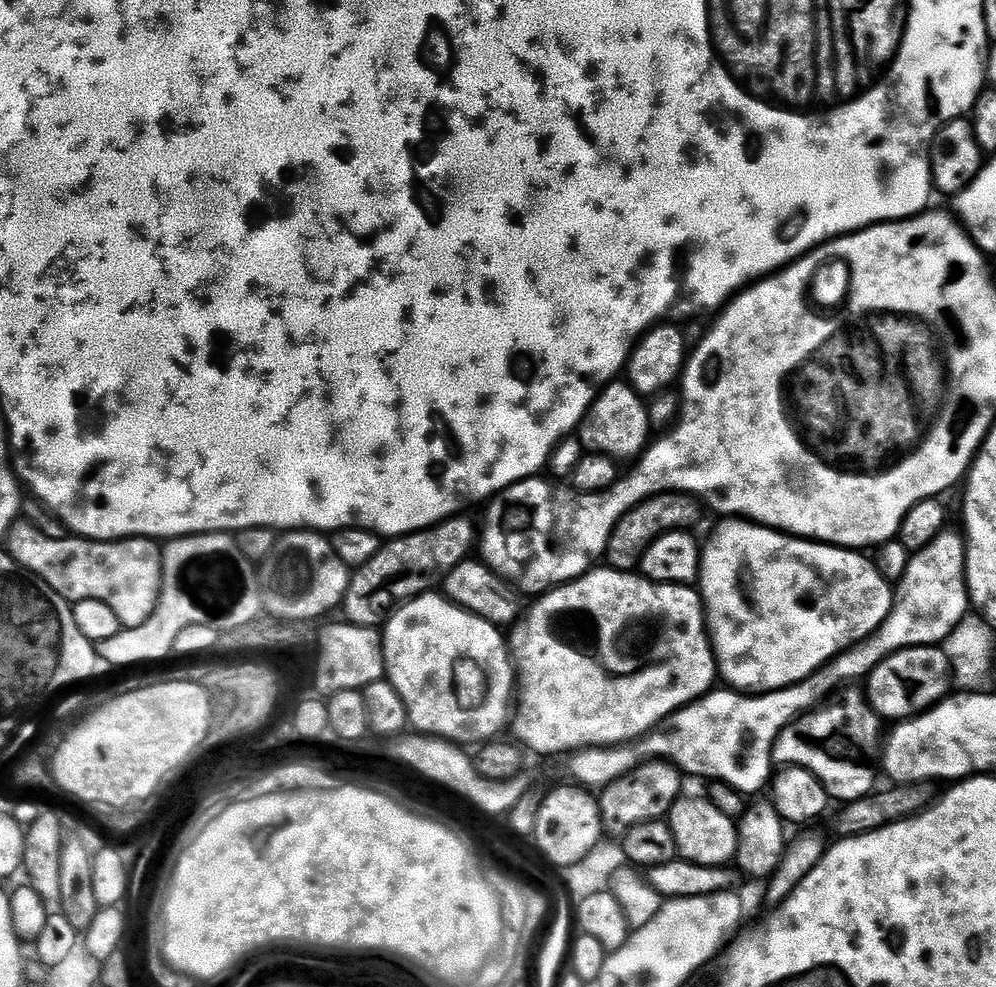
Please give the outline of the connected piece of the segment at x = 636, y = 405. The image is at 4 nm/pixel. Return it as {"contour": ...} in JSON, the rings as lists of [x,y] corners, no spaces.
{"contour":[[[620,383],[606,385],[596,397],[592,407],[584,415],[578,429],[578,439],[589,453],[597,452],[603,456],[611,456],[617,462],[632,459],[635,461],[649,447],[650,408],[631,383]]]}

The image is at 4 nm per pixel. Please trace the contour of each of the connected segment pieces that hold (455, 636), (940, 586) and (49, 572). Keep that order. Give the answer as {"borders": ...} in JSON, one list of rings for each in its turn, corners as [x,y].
{"borders":[[[[425,594],[401,603],[386,623],[390,625],[390,638],[382,638],[384,666],[406,674],[406,678],[396,678],[394,682],[412,680],[410,684],[392,684],[406,706],[409,725],[417,733],[435,736],[457,746],[479,745],[499,737],[496,735],[509,723],[510,709],[514,704],[514,661],[505,633],[503,636],[497,625],[473,616],[443,594]]],[[[951,530],[941,532],[938,538],[934,538],[934,542],[930,542],[930,546],[926,546],[909,559],[904,577],[895,585],[890,614],[875,634],[858,642],[852,648],[847,648],[846,651],[822,665],[813,676],[808,676],[802,682],[792,684],[788,688],[779,688],[776,692],[763,694],[745,694],[739,690],[723,690],[724,692],[713,690],[699,700],[692,701],[691,704],[673,712],[663,724],[653,728],[647,736],[635,741],[629,747],[635,762],[659,758],[671,762],[688,776],[689,774],[709,776],[707,778],[709,781],[723,782],[731,788],[737,788],[742,794],[760,792],[763,788],[765,791],[774,772],[772,762],[774,742],[782,734],[785,726],[803,716],[804,713],[823,705],[831,697],[828,695],[835,688],[842,687],[847,680],[863,681],[887,656],[893,656],[901,648],[943,645],[952,631],[963,621],[964,616],[969,614],[968,579],[964,576],[964,563],[968,557],[968,550],[965,537],[959,531],[957,532],[951,532]]],[[[17,522],[6,533],[6,551],[28,572],[44,579],[63,600],[106,602],[124,628],[137,628],[152,617],[160,600],[162,556],[148,556],[148,538],[90,540],[46,538],[31,522]]]]}

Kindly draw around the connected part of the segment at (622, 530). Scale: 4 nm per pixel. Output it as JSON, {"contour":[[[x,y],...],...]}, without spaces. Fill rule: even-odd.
{"contour":[[[663,492],[660,496],[651,496],[649,500],[642,501],[637,508],[630,510],[630,514],[621,518],[610,534],[607,563],[618,572],[635,573],[646,550],[658,538],[668,532],[695,529],[695,524],[700,520],[700,508],[702,509],[701,501],[687,492]]]}

